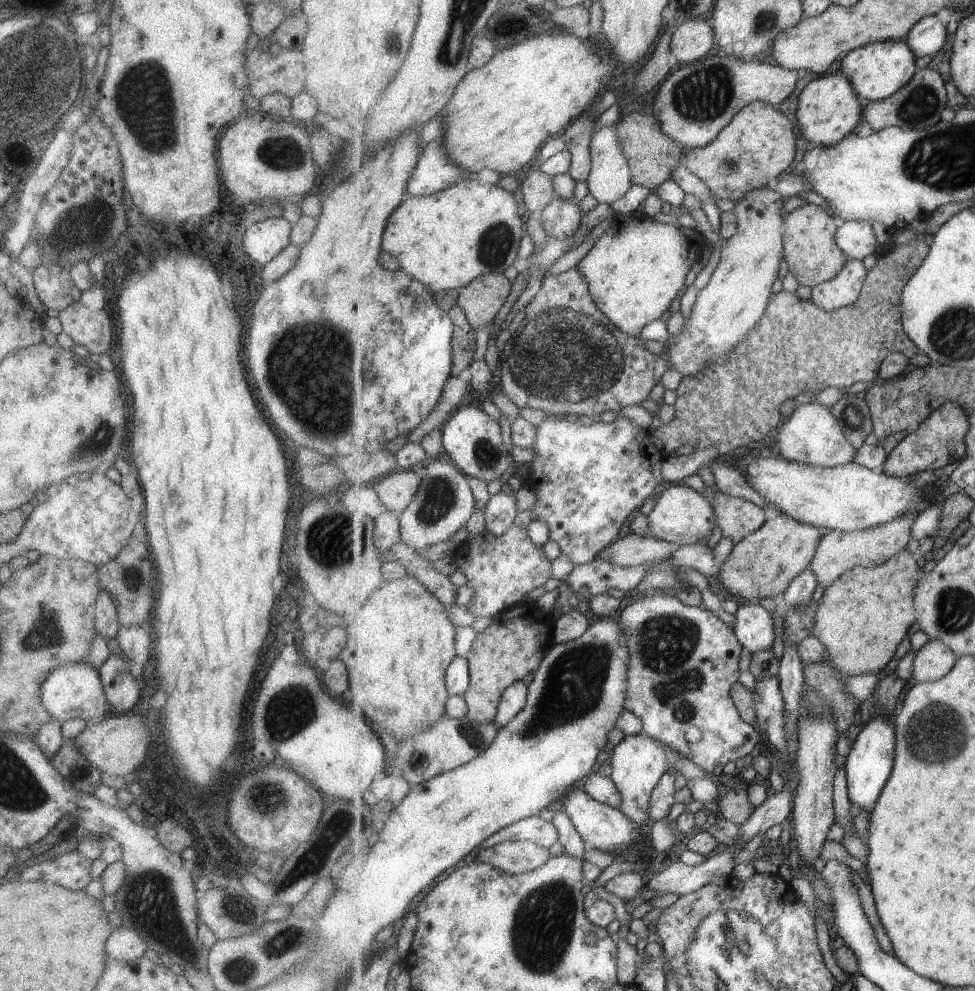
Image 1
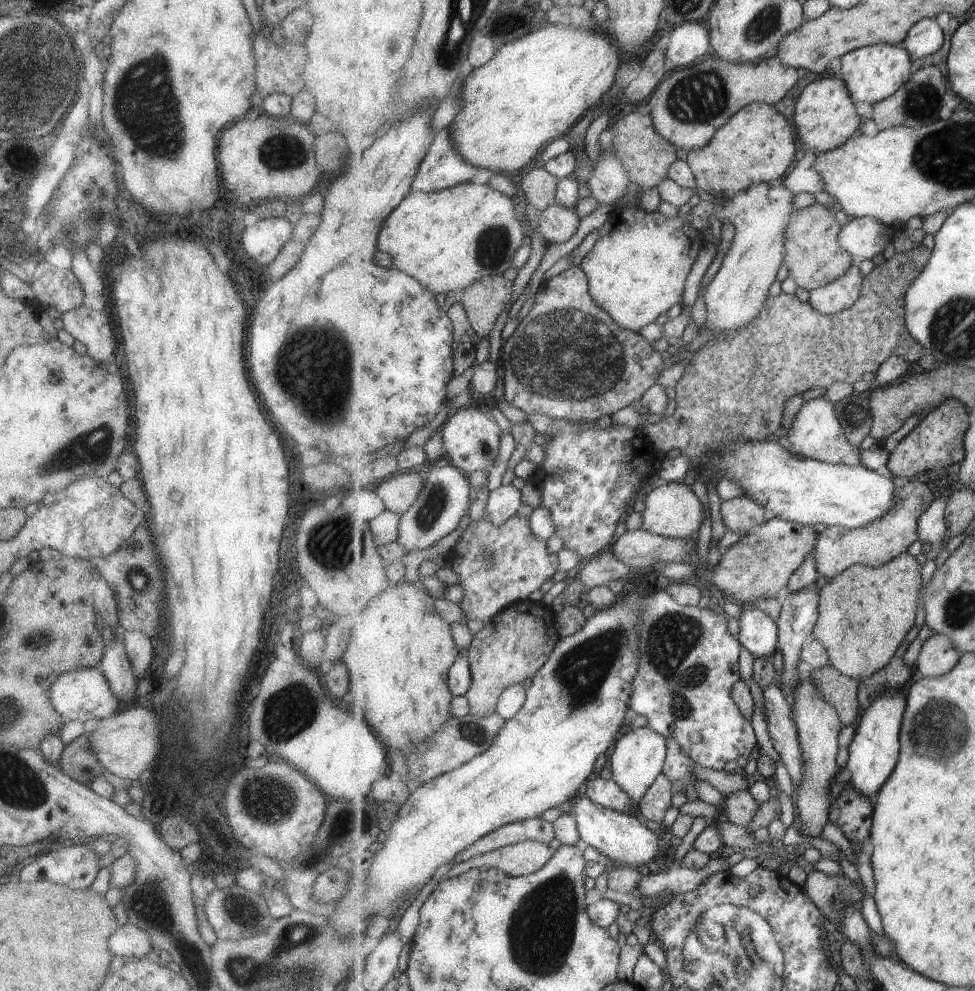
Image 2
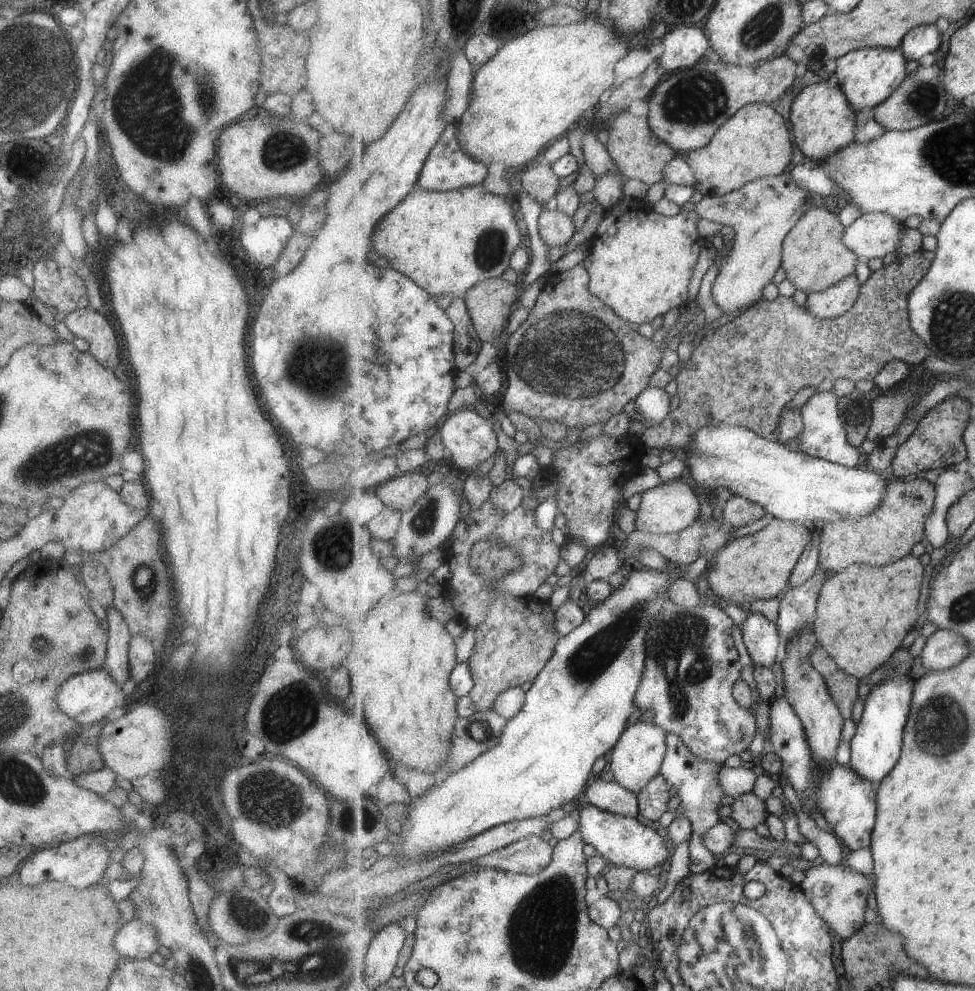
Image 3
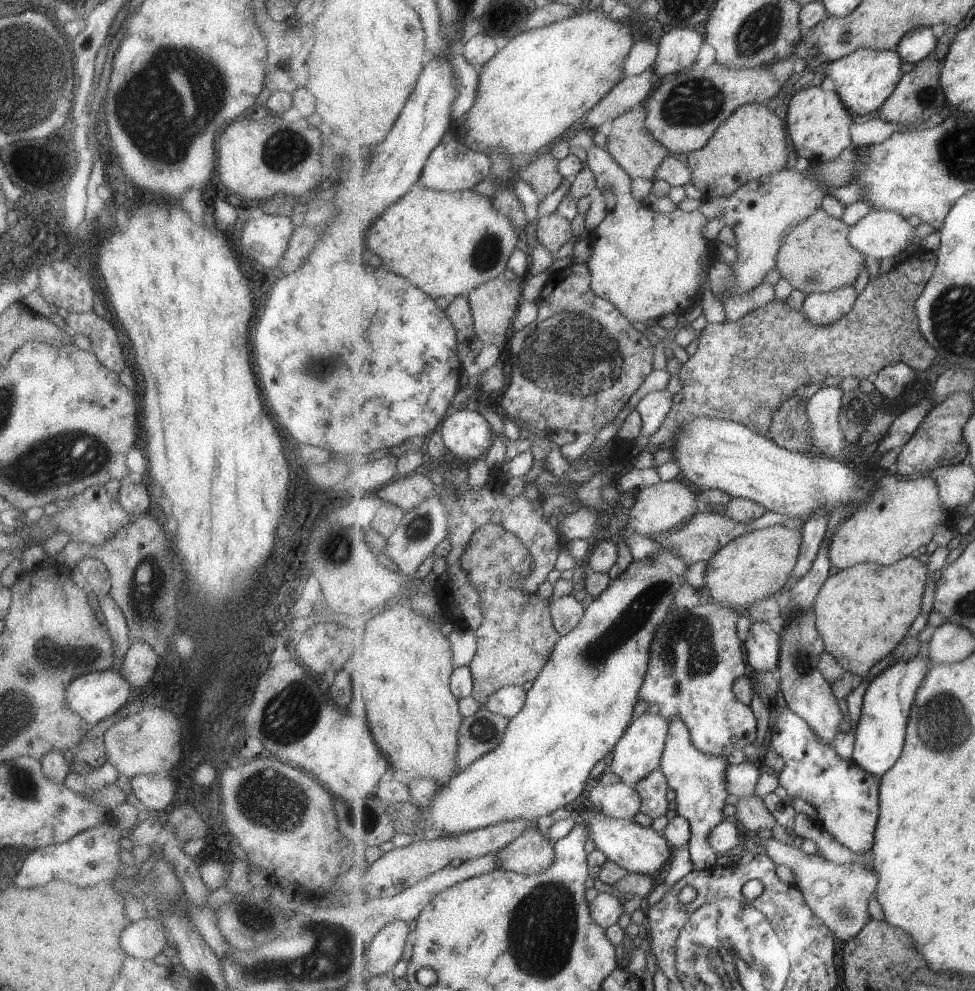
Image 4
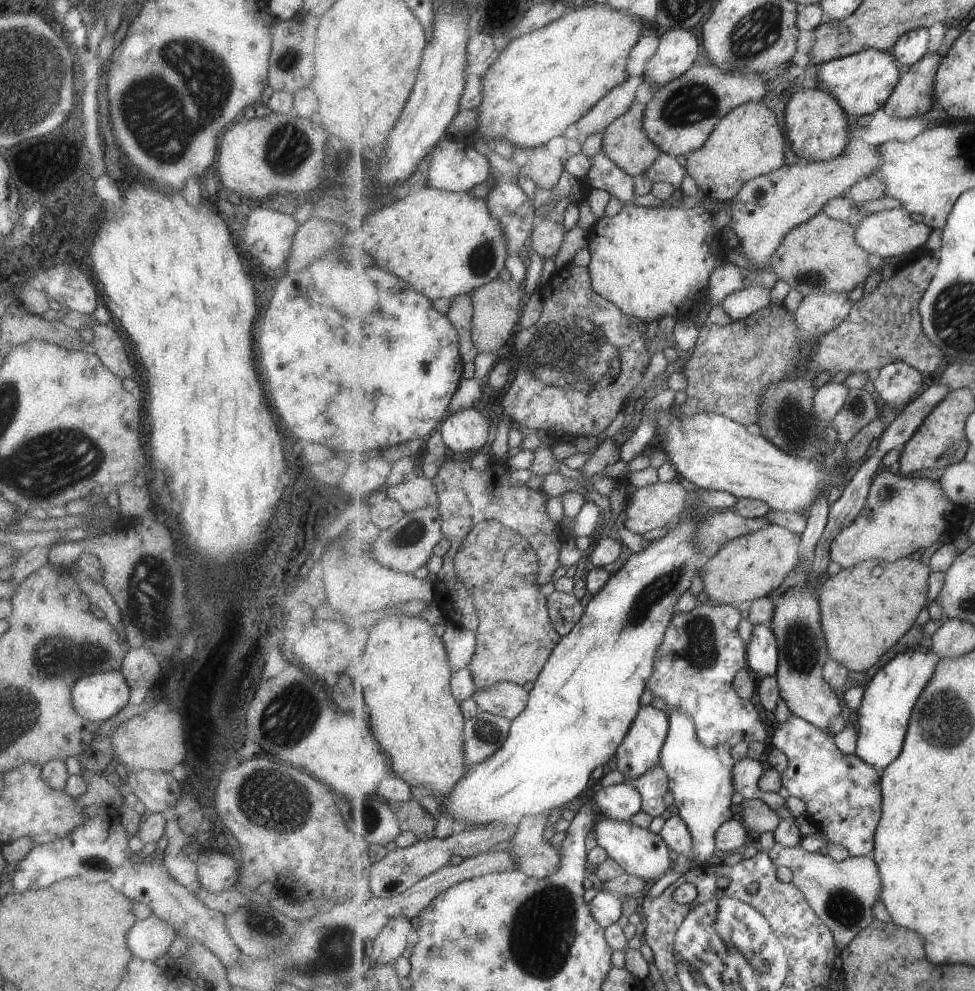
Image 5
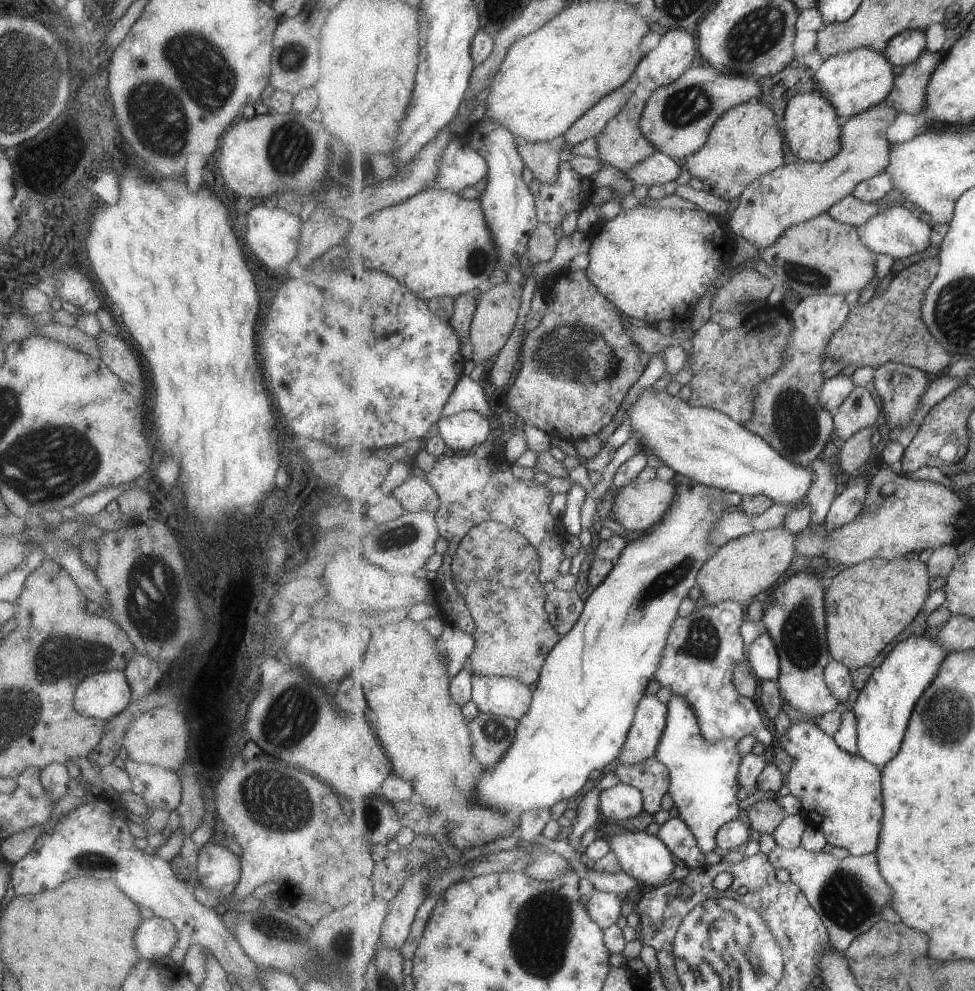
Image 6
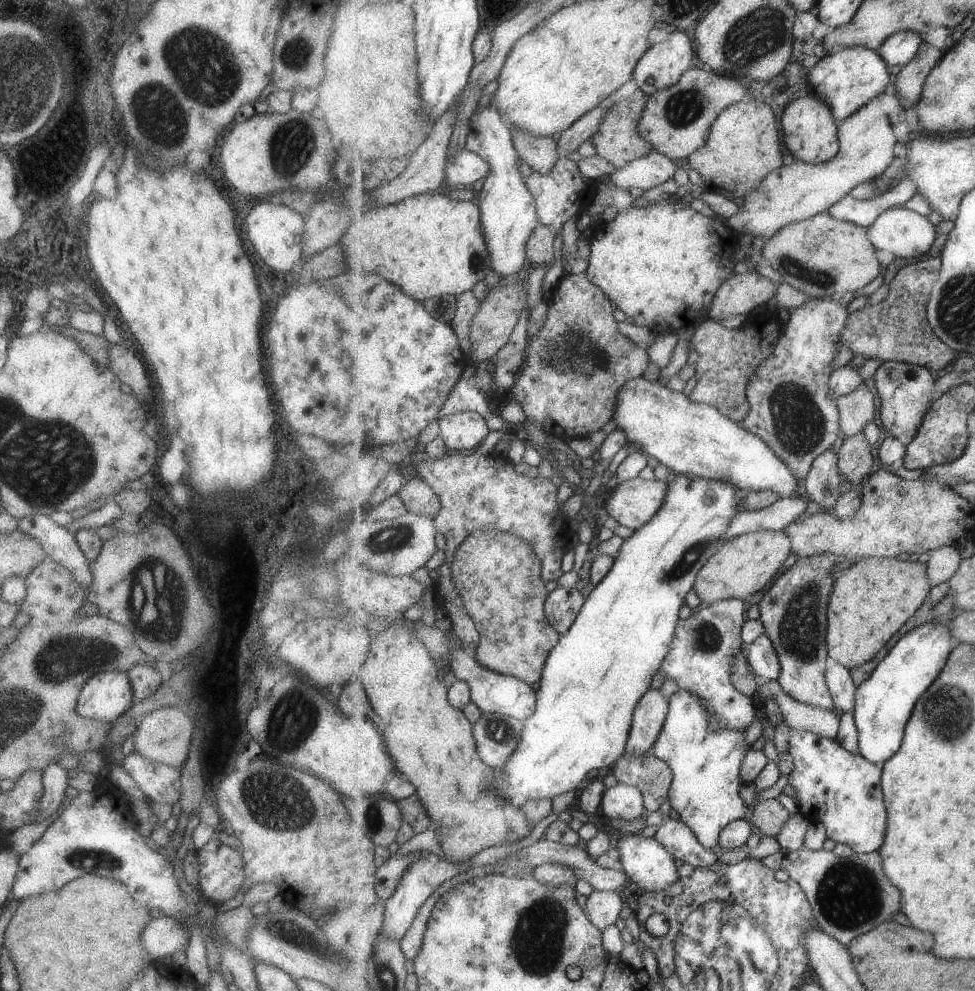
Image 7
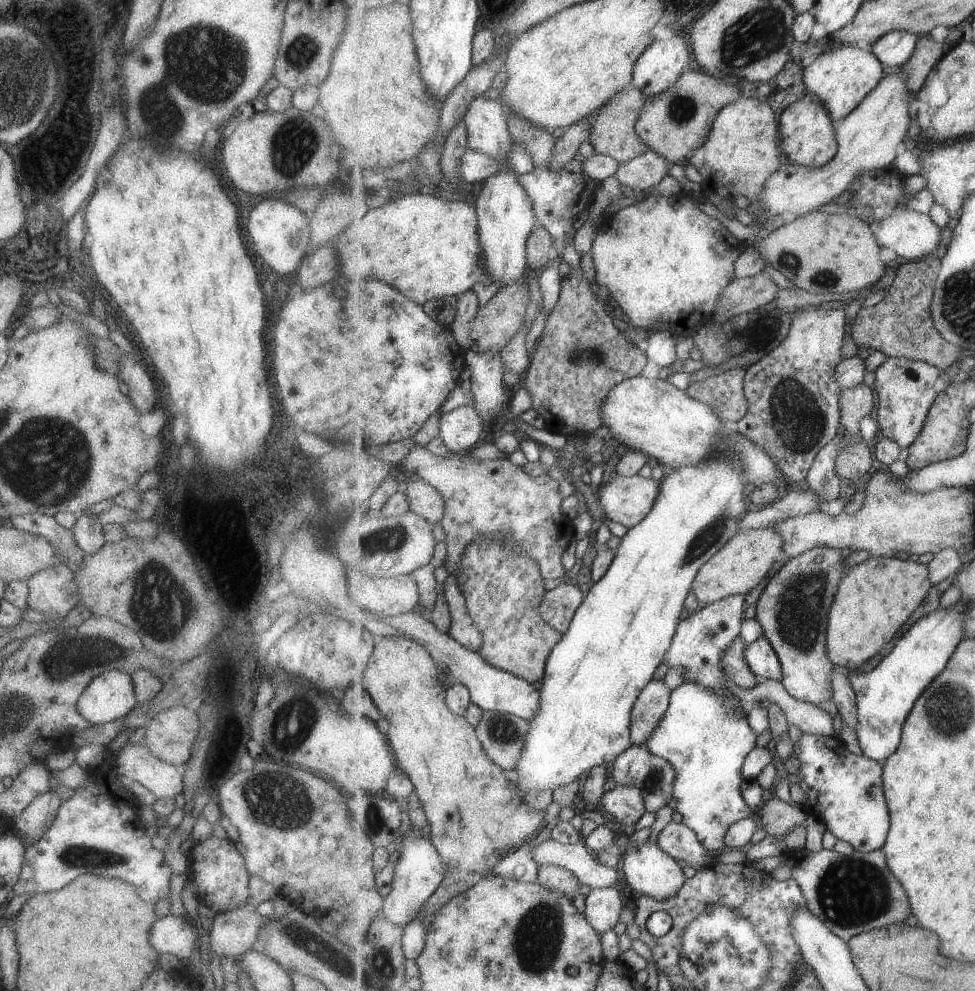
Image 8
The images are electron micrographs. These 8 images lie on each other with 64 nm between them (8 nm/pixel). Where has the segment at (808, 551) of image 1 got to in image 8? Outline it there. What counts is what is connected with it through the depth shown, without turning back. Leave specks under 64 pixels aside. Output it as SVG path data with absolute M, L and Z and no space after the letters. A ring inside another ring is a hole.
M761 527L741 530L701 567L693 581L691 592L697 598L697 602L707 605L728 596L745 595L767 576L767 572L776 562L776 556L781 554L781 548L783 535L775 529Z

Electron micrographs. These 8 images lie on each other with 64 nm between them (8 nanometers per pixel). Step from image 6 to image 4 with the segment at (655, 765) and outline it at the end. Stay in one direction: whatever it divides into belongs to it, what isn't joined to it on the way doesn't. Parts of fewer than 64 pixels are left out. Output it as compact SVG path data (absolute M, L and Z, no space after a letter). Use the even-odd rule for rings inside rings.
M659 768L655 769L649 776L637 782L634 786L642 796L641 813L651 819L659 818L669 811L667 792L670 786L665 773Z

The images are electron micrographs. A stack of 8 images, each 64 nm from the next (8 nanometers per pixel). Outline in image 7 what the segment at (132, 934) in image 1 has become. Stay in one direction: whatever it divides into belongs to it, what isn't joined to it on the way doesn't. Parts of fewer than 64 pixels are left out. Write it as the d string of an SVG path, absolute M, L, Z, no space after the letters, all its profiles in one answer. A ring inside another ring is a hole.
M170 916L151 919L141 931L141 942L153 961L161 961L175 951L183 951L190 941L190 931Z

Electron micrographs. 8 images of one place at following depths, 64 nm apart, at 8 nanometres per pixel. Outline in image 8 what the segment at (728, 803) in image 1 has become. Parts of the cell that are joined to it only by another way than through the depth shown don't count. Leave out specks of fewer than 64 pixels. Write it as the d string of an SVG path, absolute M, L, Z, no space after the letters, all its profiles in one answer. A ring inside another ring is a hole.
M774 796L765 802L756 817L767 834L783 839L796 826L804 825L809 815L809 810L803 804L784 802Z

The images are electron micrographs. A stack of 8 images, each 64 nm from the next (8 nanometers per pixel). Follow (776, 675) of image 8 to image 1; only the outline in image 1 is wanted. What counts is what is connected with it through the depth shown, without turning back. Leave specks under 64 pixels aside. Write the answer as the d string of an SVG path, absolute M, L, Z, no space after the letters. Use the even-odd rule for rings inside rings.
M756 602L742 605L733 627L745 650L751 654L771 649L775 640L775 618Z

